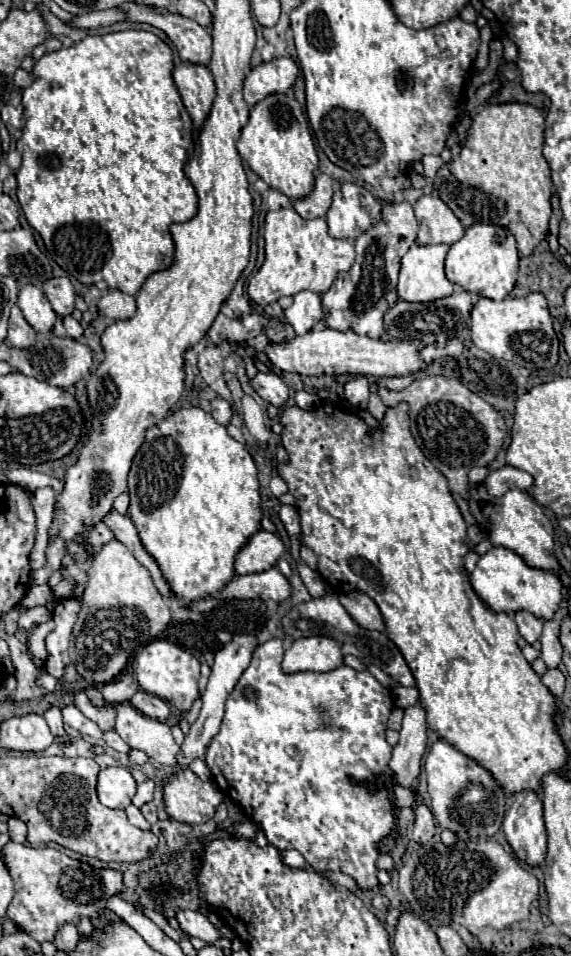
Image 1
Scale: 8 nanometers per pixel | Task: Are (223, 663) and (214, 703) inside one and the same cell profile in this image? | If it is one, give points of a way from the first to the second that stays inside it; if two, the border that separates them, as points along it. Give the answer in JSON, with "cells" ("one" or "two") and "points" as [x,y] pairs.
{"cells":"one","points":[[219,683]]}

